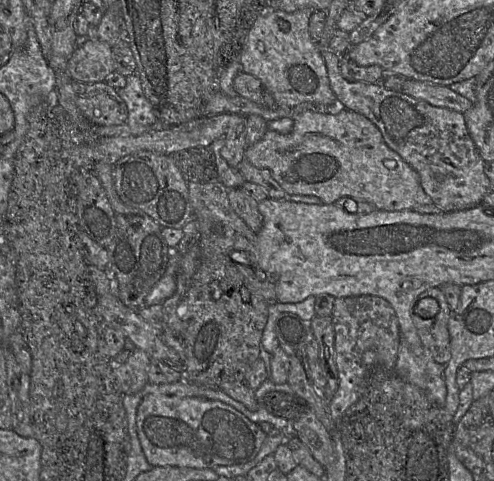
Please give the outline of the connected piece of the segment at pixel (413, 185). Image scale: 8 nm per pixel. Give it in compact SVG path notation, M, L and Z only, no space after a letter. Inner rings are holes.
M345 108L330 109L327 112L312 112L304 111L293 114L293 129L289 134L280 134L276 131L267 130L263 138L251 146L247 146L245 150L245 160L249 161L258 169L269 170L275 181L283 188L289 195L306 195L318 197L323 204L334 204L338 199L349 197L355 201L364 201L372 204L376 210L381 211L401 211L412 210L418 205L433 204L432 199L425 193L417 172L406 163L395 151L390 149L385 143L380 130L365 116L353 112Z

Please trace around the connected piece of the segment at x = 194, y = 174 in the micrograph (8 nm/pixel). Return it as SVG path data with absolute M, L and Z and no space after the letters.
M192 148L172 154L184 178L209 183L218 179L215 157L210 148Z

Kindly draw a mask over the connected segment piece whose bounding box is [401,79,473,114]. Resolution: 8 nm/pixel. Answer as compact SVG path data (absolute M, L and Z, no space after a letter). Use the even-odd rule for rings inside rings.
M411 79L404 82L401 93L426 101L432 106L447 108L462 114L473 105L470 100L448 86L438 86Z

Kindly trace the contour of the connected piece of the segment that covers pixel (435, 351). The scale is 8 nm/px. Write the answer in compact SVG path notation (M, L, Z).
M439 287L429 288L422 292L417 297L415 305L419 299L426 297L438 301L440 305L438 314L433 318L424 319L414 312L413 307L412 319L423 346L437 363L446 366L451 358L448 322L452 311Z

